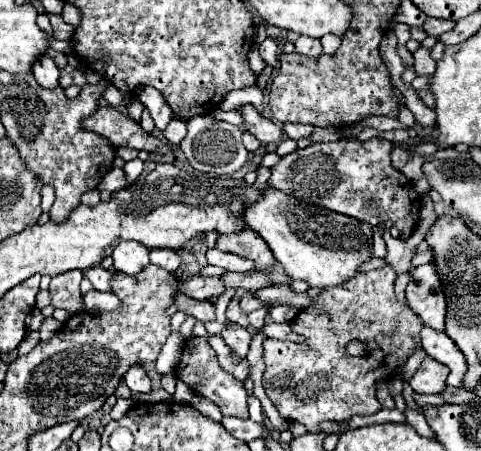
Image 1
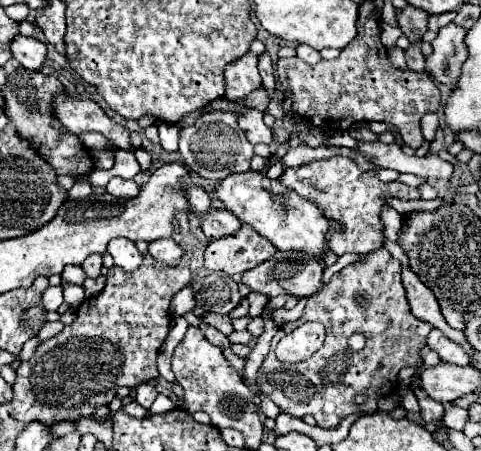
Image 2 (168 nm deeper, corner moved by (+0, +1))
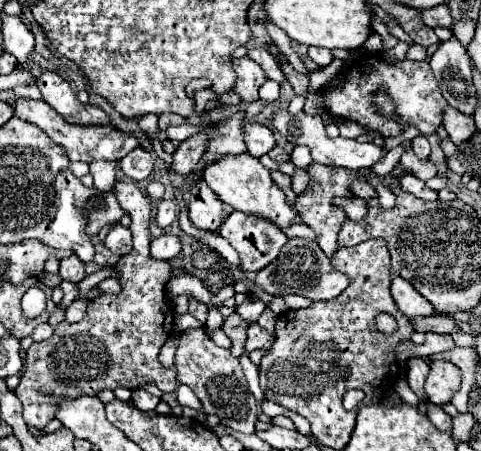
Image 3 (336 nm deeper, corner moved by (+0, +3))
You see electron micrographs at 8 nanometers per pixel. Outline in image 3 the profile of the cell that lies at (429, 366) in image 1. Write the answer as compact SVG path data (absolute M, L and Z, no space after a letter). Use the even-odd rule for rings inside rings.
M432 361L430 373L426 379L426 395L428 401L436 405L446 405L454 397L454 393L460 389L460 369L450 361Z

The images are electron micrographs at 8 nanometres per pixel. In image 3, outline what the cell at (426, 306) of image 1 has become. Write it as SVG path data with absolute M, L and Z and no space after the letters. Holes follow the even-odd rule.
M400 277L392 279L392 297L396 299L398 309L410 319L414 319L414 317L430 317L430 315L436 313L432 303L428 303L428 299L424 299L412 287L412 283L408 283L406 279L400 279Z

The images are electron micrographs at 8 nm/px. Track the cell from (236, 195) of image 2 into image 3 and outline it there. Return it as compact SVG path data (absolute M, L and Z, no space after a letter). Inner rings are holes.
M236 155L236 157L220 159L214 165L204 167L202 179L220 197L220 201L232 205L234 209L238 209L246 215L256 215L256 217L268 219L280 231L290 229L294 225L294 219L298 217L298 211L286 201L286 193L272 181L270 171L252 155Z

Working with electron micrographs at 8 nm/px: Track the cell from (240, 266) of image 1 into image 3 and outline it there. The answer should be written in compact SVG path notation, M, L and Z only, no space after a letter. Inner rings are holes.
M234 211L218 231L240 255L242 271L260 271L274 261L288 237L266 219Z

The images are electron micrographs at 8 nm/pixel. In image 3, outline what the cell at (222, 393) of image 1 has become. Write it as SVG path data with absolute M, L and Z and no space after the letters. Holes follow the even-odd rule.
M204 327L184 331L180 335L180 345L176 349L174 367L178 371L178 383L186 383L194 395L200 399L204 413L214 413L220 417L220 423L238 431L238 433L254 433L256 431L256 409L258 401L248 391L246 377L238 359L228 351L218 347L204 331Z

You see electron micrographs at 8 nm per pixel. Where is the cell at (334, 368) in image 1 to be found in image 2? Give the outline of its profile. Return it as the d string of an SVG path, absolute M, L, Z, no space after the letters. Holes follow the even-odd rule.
M380 247L380 249L364 255L364 259L360 259L360 261L344 267L342 271L338 271L324 285L324 289L318 291L318 295L308 297L302 317L296 323L284 325L284 331L288 333L288 331L300 327L302 323L318 321L318 317L320 317L320 321L324 321L324 325L326 325L326 341L324 341L322 349L318 349L318 353L314 353L310 359L300 361L300 363L282 363L274 355L274 347L282 339L282 335L280 333L274 335L272 349L270 349L268 357L264 359L264 363L260 367L260 373L258 373L258 379L256 379L262 393L266 393L284 413L288 413L292 417L298 417L298 419L302 419L304 415L312 415L316 419L316 425L324 427L324 429L338 427L340 421L346 415L352 415L352 413L374 413L378 409L376 401L380 399L380 395L384 395L384 391L388 387L390 389L394 387L398 371L402 367L408 367L408 365L422 365L420 347L426 345L426 337L432 331L432 325L412 317L412 313L408 309L404 287L402 287L402 281L400 281L400 271L402 271L400 261L394 259L384 247ZM358 291L368 295L368 305L366 307L358 307L354 303L354 293L358 293ZM352 333L362 333L366 337L366 347L358 353L350 351L348 343L346 343ZM358 393L364 393L368 397L366 403L362 403L362 405L354 403L354 395L358 395Z

